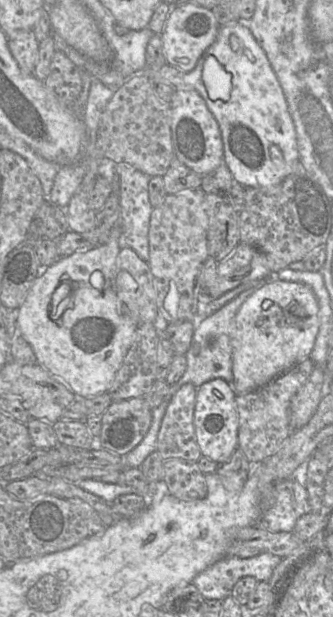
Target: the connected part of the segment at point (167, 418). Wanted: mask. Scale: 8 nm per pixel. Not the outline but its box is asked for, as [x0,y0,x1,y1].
[156,383,202,463]

